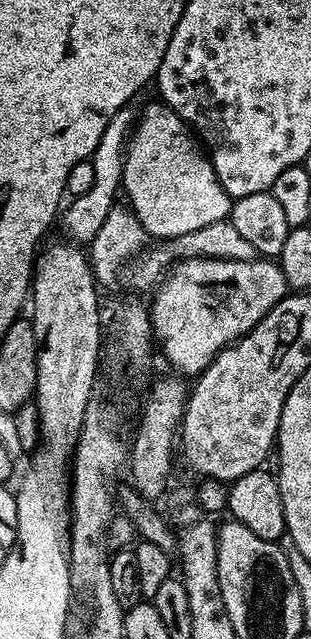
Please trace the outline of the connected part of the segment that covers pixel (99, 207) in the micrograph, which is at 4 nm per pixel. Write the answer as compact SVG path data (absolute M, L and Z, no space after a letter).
M128 107L117 111L117 115L109 117L109 127L105 127L105 135L101 135L101 143L97 143L94 153L89 160L93 167L93 185L89 191L85 191L80 197L71 197L71 206L64 208L61 213L61 225L68 233L70 240L75 243L90 243L93 235L105 223L105 215L117 203L115 196L120 196L123 184L123 155L127 151L127 143L131 136L131 130L135 128L137 120L136 110Z

